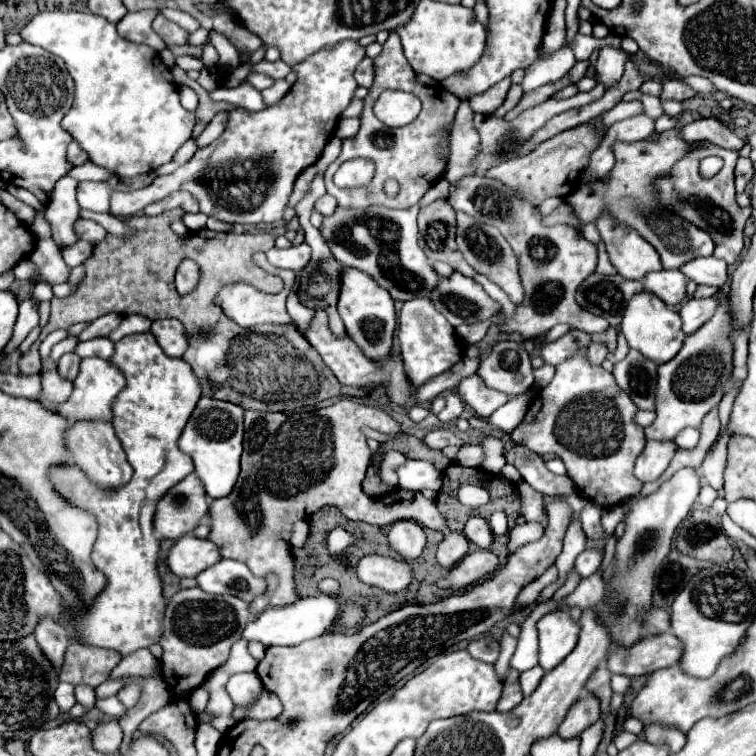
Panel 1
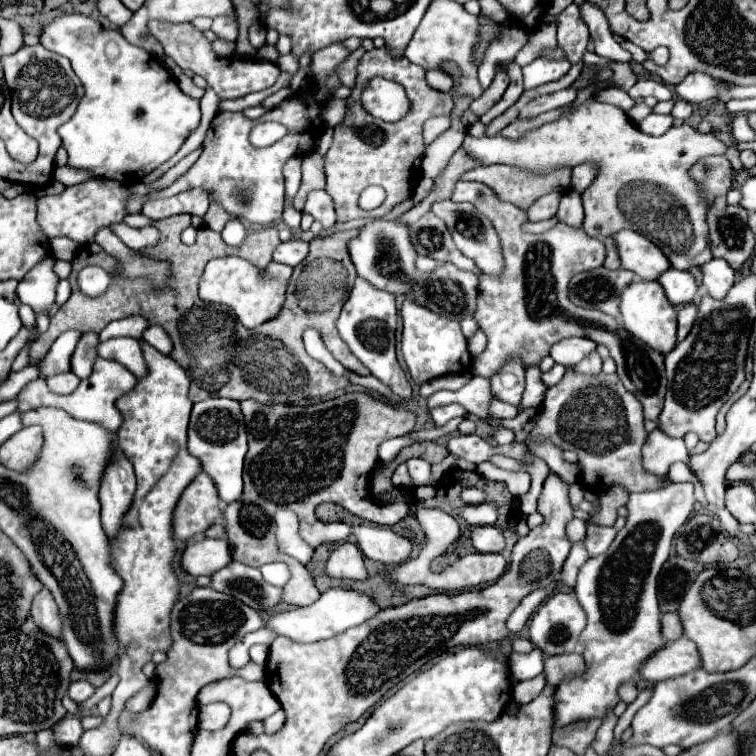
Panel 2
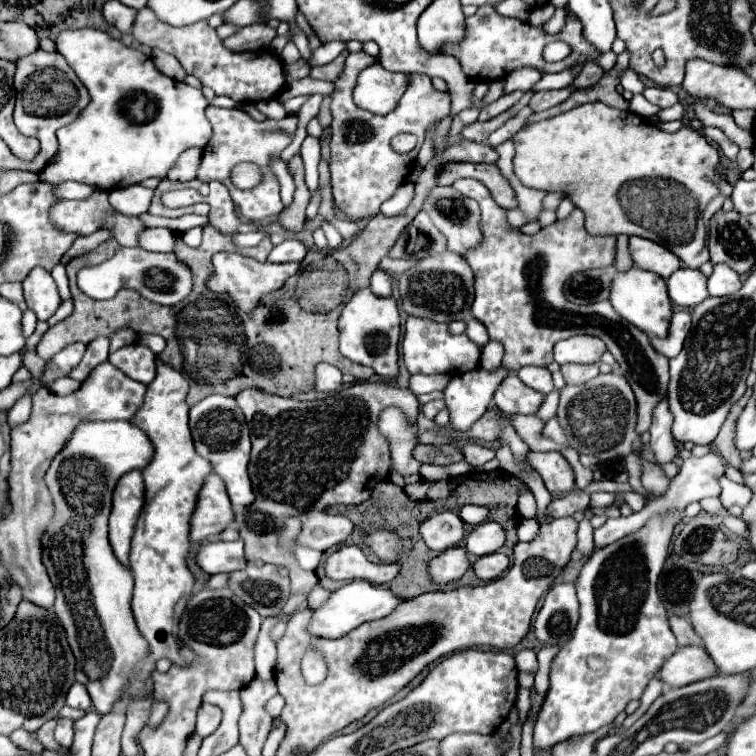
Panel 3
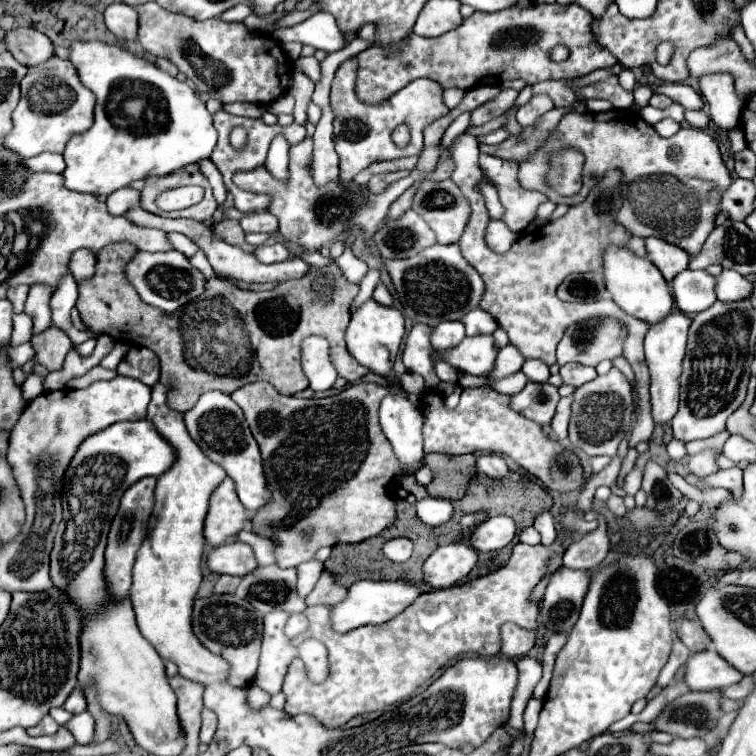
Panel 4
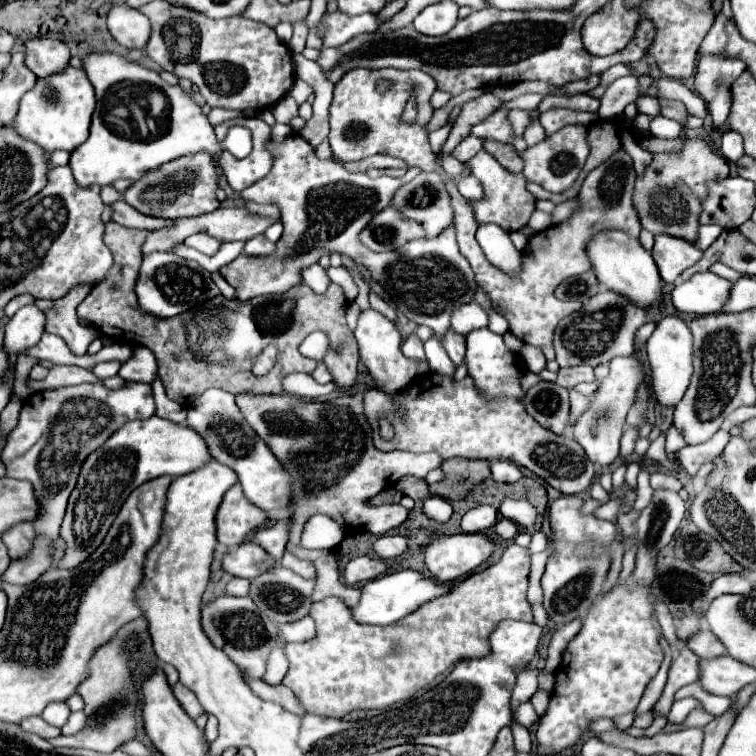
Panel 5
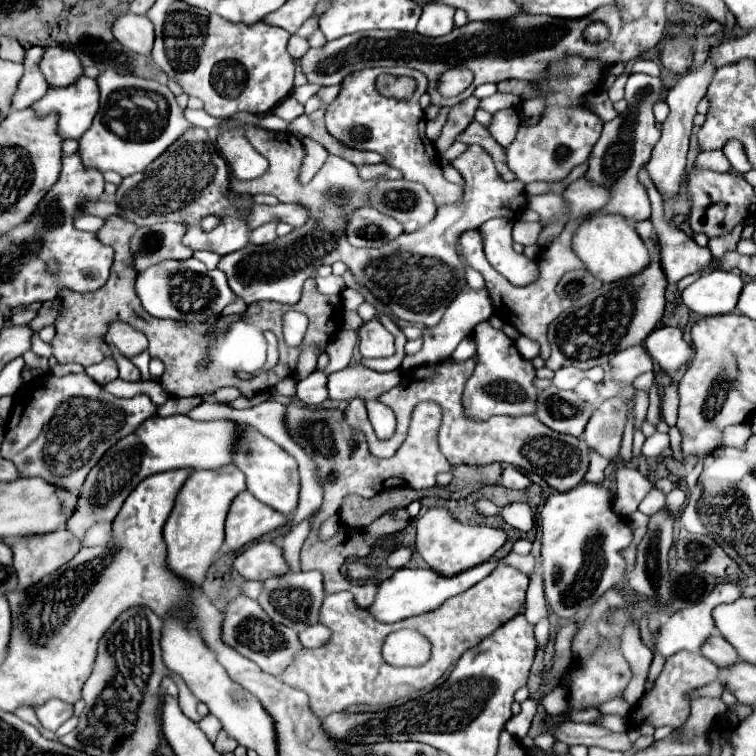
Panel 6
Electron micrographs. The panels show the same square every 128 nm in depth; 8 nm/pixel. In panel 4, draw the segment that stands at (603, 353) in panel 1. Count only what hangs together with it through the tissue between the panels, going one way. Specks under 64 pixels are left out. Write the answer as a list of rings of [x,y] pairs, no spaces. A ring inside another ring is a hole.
[[[564,364],[560,368],[560,376],[564,380],[564,384],[572,384],[572,386],[582,386],[590,380],[596,378],[596,370],[590,368],[590,366],[584,366],[584,364]]]

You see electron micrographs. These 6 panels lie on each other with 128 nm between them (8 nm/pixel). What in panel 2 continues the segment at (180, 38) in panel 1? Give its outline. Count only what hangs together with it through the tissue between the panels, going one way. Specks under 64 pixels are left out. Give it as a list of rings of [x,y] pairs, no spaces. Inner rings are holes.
[[[150,20],[148,24],[150,34],[160,40],[164,46],[166,56],[170,56],[180,68],[192,70],[194,74],[202,76],[220,98],[242,98],[250,92],[266,90],[270,88],[278,76],[280,70],[276,64],[270,62],[258,62],[258,60],[242,60],[242,58],[220,58],[212,52],[212,44],[202,36],[200,30],[196,30],[192,24],[172,24],[172,22],[160,22],[160,20]]]

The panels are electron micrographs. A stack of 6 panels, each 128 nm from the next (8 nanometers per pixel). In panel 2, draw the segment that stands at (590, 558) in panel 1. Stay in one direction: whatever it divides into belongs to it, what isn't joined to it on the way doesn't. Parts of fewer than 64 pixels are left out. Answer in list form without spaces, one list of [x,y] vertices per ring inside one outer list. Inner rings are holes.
[[[590,518],[586,520],[586,540],[584,546],[588,550],[588,556],[598,556],[602,552],[606,552],[610,548],[610,542],[614,540],[616,530],[608,528],[608,526],[598,526],[598,524],[590,524]]]

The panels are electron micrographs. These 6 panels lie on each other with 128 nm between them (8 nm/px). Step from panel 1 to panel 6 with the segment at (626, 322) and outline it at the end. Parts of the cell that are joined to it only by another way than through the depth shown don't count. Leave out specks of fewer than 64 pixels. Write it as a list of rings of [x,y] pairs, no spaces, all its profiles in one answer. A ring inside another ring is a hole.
[[[596,214],[580,224],[572,238],[572,248],[576,256],[584,262],[586,270],[592,272],[602,282],[616,282],[636,272],[642,272],[650,264],[650,250],[638,236],[632,222],[618,214]]]

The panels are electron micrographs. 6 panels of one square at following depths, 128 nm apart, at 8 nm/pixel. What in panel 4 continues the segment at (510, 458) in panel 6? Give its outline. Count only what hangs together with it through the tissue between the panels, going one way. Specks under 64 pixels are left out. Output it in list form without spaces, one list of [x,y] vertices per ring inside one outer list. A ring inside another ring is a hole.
[[[464,388],[456,410],[444,408],[444,398],[436,392],[428,392],[422,400],[424,414],[424,452],[442,454],[470,454],[470,452],[502,452],[510,456],[520,468],[538,476],[544,486],[582,486],[582,466],[578,458],[564,448],[558,440],[550,440],[542,434],[540,424],[520,416],[508,406],[510,396],[496,392],[494,388]]]

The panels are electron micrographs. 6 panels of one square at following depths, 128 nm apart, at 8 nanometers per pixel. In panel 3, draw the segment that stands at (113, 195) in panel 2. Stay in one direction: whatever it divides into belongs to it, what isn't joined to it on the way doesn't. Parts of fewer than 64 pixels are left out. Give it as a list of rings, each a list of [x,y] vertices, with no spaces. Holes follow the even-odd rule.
[[[94,188],[92,196],[84,200],[58,200],[50,210],[50,220],[62,232],[76,236],[88,236],[104,226],[108,214],[114,208],[108,202],[108,190]]]

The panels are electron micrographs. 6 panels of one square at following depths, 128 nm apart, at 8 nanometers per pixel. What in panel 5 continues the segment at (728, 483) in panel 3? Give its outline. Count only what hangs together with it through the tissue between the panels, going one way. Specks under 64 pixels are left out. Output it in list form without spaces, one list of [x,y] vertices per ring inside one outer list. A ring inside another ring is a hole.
[[[718,430],[708,442],[696,444],[696,446],[686,446],[686,448],[678,450],[676,456],[678,456],[680,464],[686,468],[686,472],[690,476],[694,476],[702,464],[712,462],[716,456],[720,456],[720,452],[728,444],[728,440],[730,440],[730,434],[724,430]]]

